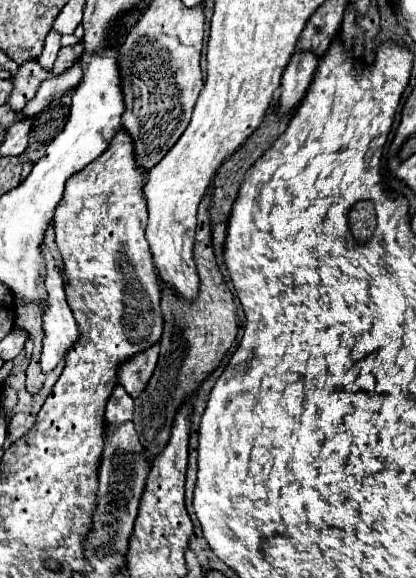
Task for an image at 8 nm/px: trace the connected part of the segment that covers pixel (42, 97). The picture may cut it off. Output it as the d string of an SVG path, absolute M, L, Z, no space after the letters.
M76 62L72 68L68 68L62 76L52 76L48 80L44 80L36 92L36 96L26 102L26 106L22 108L22 118L34 118L44 106L48 106L52 100L62 98L64 94L70 94L76 90L78 82L82 78L82 64Z

